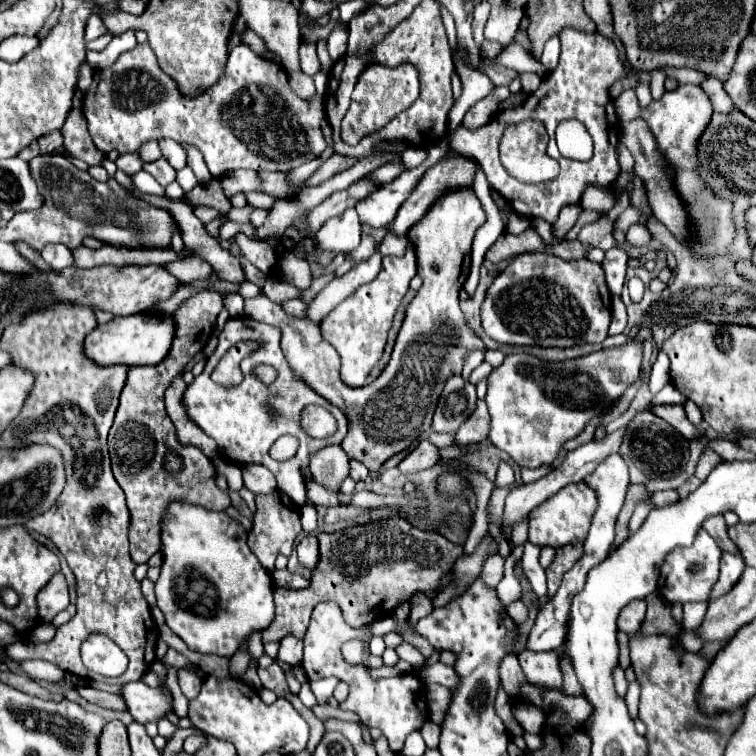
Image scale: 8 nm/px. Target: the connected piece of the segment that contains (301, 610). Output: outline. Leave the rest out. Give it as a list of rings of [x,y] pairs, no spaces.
[[[402,517],[370,521],[366,525],[348,527],[340,533],[320,533],[318,541],[320,563],[312,571],[310,587],[300,591],[274,589],[278,611],[270,627],[262,631],[264,643],[280,641],[286,635],[304,637],[310,613],[320,601],[336,601],[340,609],[344,609],[344,619],[352,627],[384,619],[398,603],[408,601],[414,591],[436,589],[440,579],[464,553],[462,545],[448,541],[440,533],[420,531]]]

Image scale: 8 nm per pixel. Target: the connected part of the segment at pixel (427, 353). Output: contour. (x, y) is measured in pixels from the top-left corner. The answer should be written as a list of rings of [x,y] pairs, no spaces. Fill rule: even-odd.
[[[462,187],[442,193],[428,213],[410,227],[406,237],[416,251],[418,275],[424,283],[414,301],[408,305],[390,363],[374,383],[360,389],[346,387],[340,381],[340,357],[336,349],[322,339],[320,327],[314,321],[308,317],[288,315],[266,295],[246,299],[244,313],[248,317],[274,325],[282,331],[280,345],[294,377],[318,395],[326,397],[326,401],[342,409],[348,417],[348,433],[340,445],[350,459],[362,461],[370,471],[378,471],[388,457],[408,449],[424,431],[430,431],[432,415],[446,379],[462,373],[466,353],[488,351],[476,331],[468,327],[458,297],[468,277],[474,231],[484,223],[486,213],[480,199],[472,189]]]

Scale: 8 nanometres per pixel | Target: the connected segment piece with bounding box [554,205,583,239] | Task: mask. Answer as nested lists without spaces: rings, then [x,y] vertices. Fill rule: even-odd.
[[[566,205],[560,211],[560,217],[554,223],[554,235],[558,239],[564,239],[564,235],[575,225],[582,209],[581,205]]]

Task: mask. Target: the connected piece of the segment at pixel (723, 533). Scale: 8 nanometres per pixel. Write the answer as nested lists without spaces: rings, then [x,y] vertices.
[[[716,515],[716,517],[710,517],[708,521],[704,521],[704,529],[716,539],[716,543],[720,545],[722,551],[728,551],[728,553],[738,553],[740,551],[740,549],[736,549],[736,543],[730,539],[728,527],[726,527],[722,515]]]

